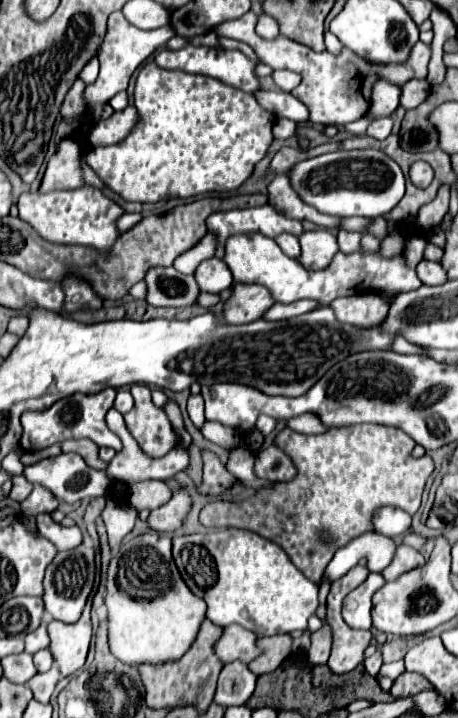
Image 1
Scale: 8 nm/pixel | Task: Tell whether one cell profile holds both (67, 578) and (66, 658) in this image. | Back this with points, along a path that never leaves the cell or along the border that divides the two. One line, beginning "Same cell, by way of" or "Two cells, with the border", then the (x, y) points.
Two cells, with the border (51, 620), (55, 619), (67, 624), (74, 624), (76, 621), (79, 621), (87, 604)

